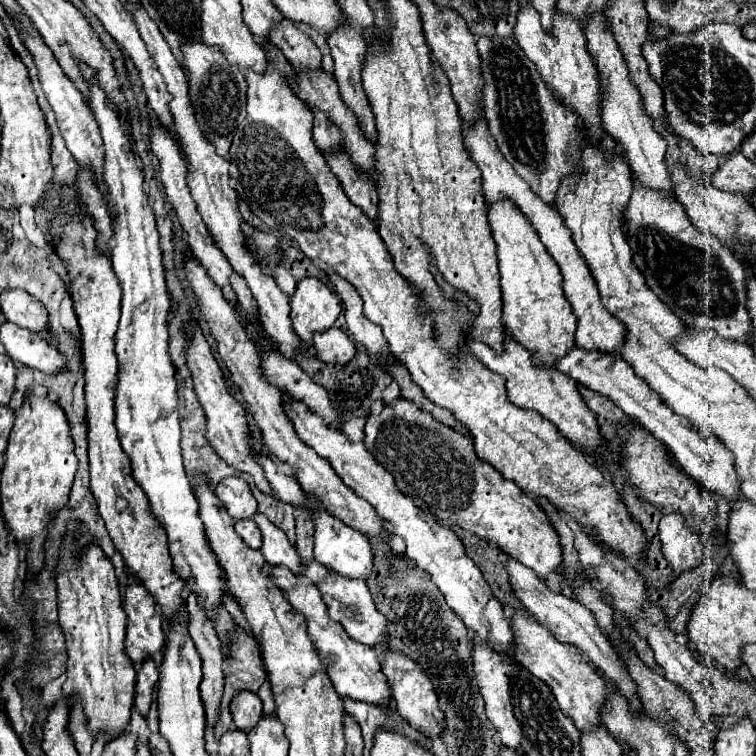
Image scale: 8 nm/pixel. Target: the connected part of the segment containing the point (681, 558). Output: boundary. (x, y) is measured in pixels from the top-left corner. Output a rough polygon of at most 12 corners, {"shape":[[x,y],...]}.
{"shape":[[679,513],[659,523],[661,549],[681,573],[703,555],[699,533]]}

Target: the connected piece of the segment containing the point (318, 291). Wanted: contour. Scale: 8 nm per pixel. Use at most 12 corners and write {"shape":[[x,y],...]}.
{"shape":[[317,277],[291,295],[295,333],[311,341],[341,313],[337,295]]}

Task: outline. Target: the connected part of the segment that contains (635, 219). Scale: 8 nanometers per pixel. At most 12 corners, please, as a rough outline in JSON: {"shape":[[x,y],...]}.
{"shape":[[633,183],[623,229],[681,321],[751,339],[743,265]]}

